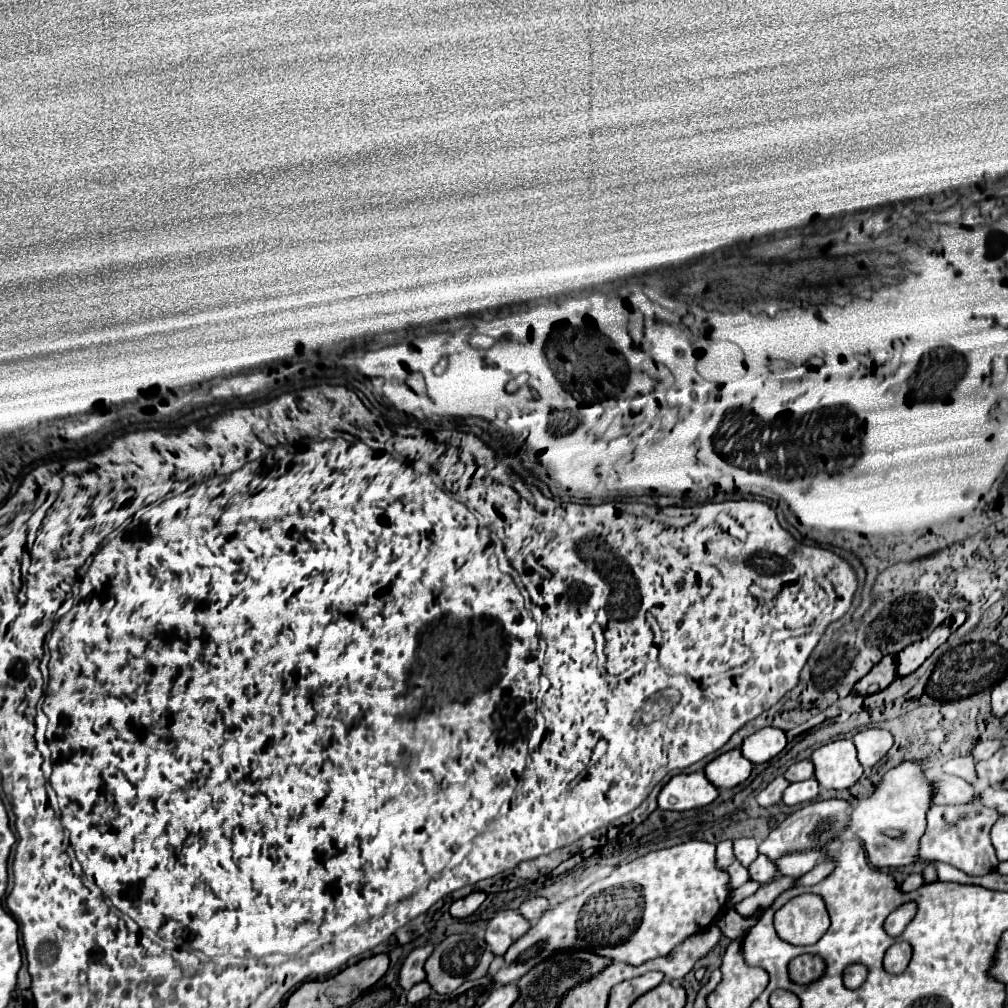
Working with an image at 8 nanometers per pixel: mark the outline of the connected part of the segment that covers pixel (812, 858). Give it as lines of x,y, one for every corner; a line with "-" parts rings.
809,848
801,852
791,852
791,854
783,854
781,858
777,858
775,866
781,876
799,878
807,874
813,868
813,864
817,864
825,854
827,854
827,848

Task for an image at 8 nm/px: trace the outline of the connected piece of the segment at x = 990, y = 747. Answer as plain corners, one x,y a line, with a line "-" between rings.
997,740
979,742
979,744
973,748
973,758
975,758
975,762
981,762
981,760
987,760
989,756
993,756
993,752
997,752
997,746
1001,746
1001,742
997,742

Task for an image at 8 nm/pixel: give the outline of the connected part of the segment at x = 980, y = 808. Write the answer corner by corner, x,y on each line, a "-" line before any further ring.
977,802
931,806
927,812
927,828
919,840
921,862
947,862
971,876
983,876
997,870
997,856
989,832
997,822
999,812

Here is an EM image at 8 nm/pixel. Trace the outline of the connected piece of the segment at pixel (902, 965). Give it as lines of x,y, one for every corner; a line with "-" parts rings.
897,942
897,944
893,944
893,946
885,952
883,964
885,964
885,970
887,970
887,972
891,972
891,974
901,974
901,972
907,968
909,960
911,960
911,944
907,944
907,942

